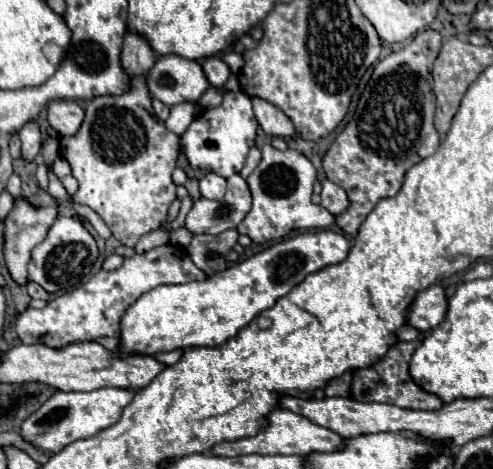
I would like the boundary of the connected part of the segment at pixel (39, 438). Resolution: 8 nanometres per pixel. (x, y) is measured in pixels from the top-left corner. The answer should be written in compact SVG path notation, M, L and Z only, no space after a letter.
M103 387L89 393L63 393L57 391L53 397L49 397L27 421L21 425L21 435L31 441L35 447L57 453L65 445L91 437L99 433L101 429L111 427L119 421L121 411L131 403L133 399L131 389L117 389L117 387Z

